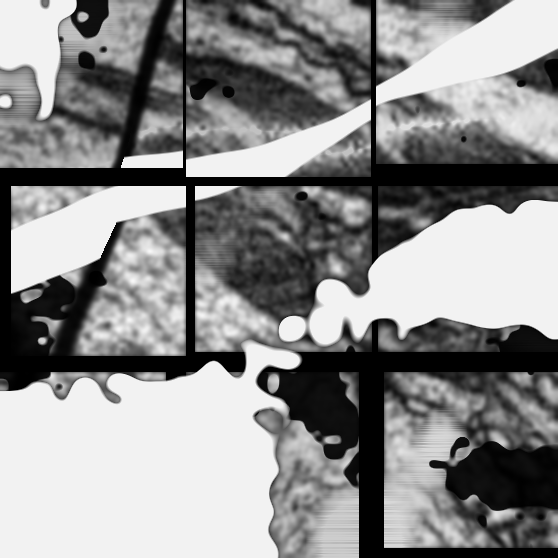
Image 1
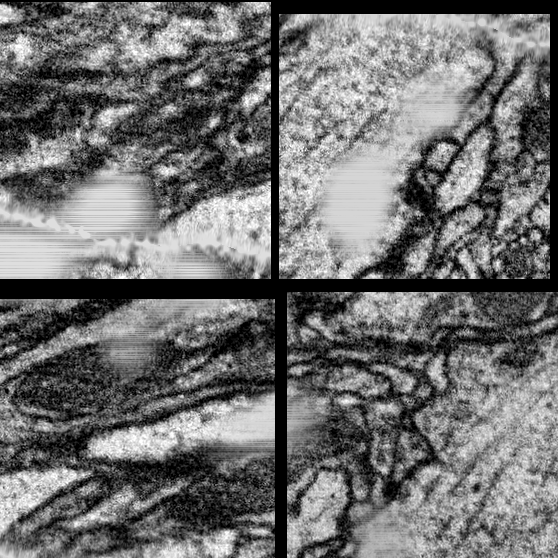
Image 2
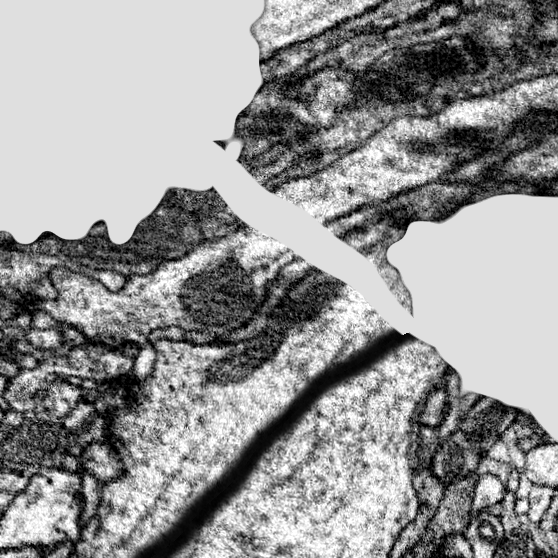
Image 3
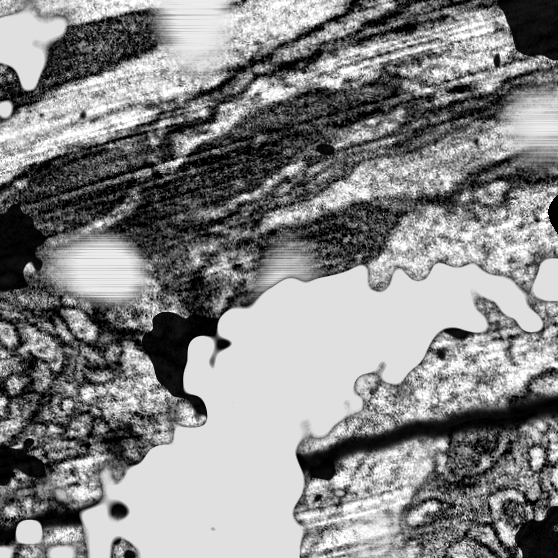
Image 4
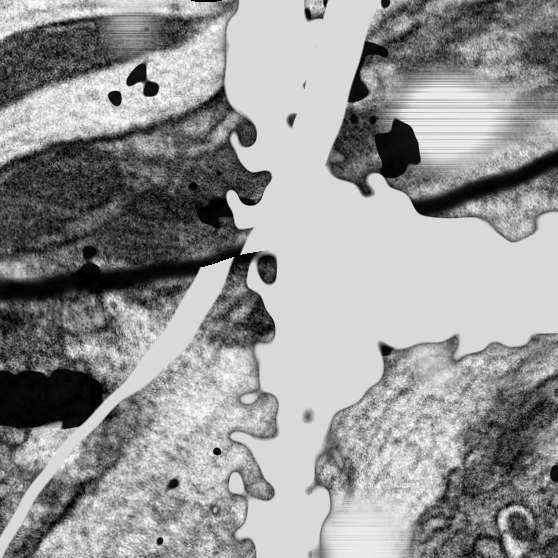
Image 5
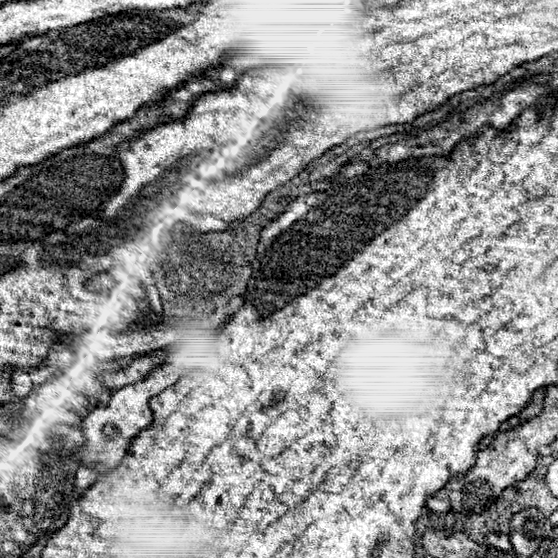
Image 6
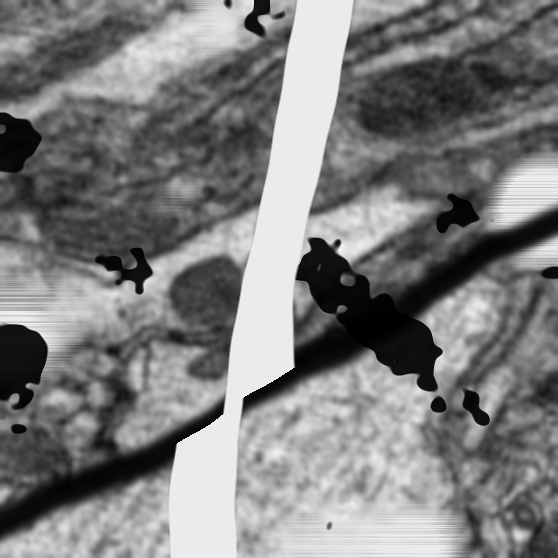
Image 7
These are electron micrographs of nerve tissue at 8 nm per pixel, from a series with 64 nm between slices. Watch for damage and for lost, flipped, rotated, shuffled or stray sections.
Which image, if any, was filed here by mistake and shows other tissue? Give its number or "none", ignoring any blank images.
none

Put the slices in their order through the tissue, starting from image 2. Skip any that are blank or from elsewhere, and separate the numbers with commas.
2, 7, 3, 5, 4, 1, 6

